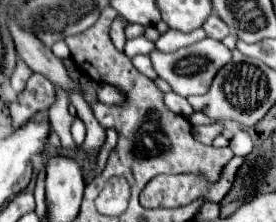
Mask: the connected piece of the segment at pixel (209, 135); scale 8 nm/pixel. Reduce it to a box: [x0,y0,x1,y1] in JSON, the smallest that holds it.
[193,122,223,146]

